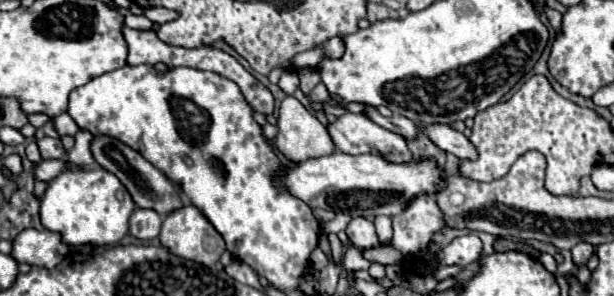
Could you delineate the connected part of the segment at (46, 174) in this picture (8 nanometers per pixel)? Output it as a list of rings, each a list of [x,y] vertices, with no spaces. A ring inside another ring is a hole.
[[[41,160],[37,166],[35,166],[35,178],[37,180],[53,180],[55,176],[59,176],[61,172],[65,172],[69,166],[65,160]]]

